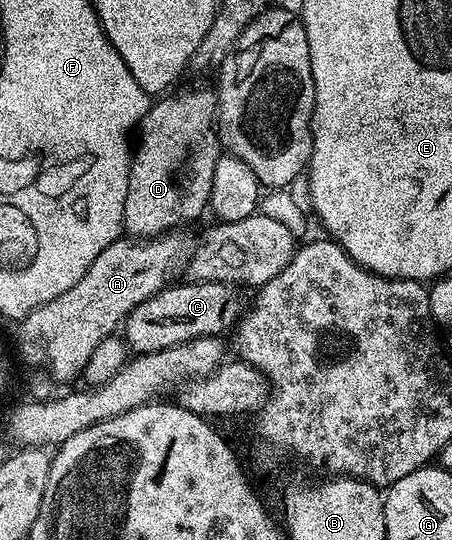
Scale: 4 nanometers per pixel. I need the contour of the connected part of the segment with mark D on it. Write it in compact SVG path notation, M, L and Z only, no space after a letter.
M214 89L211 90L183 90L180 94L176 92L168 93L166 96L160 97L147 110L147 114L143 121L139 123L138 133L143 133L139 138L139 146L134 147L133 157L131 159L131 171L129 172L129 192L125 196L125 216L123 217L124 231L132 239L146 240L149 238L157 238L165 234L178 231L183 228L186 222L195 222L202 216L203 210L208 209L211 201L211 189L213 188L213 172L217 169L217 164L221 157L221 143L219 140L219 131L217 129L217 111L219 108L219 95Z

